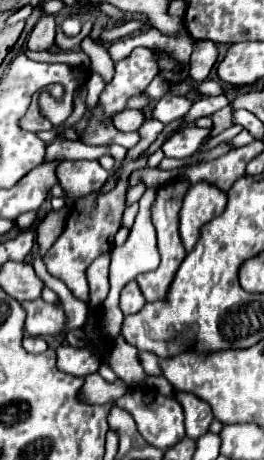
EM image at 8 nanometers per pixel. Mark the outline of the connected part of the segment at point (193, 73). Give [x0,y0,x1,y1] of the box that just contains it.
[190,41,218,81]

